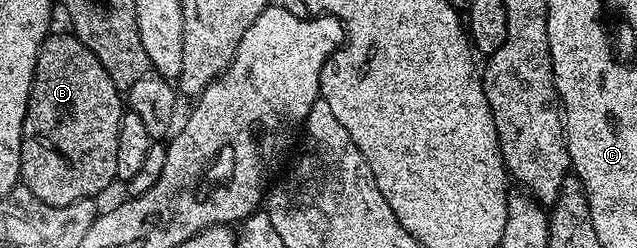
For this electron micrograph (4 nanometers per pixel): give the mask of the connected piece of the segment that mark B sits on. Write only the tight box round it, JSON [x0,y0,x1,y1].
[20,34,122,208]

